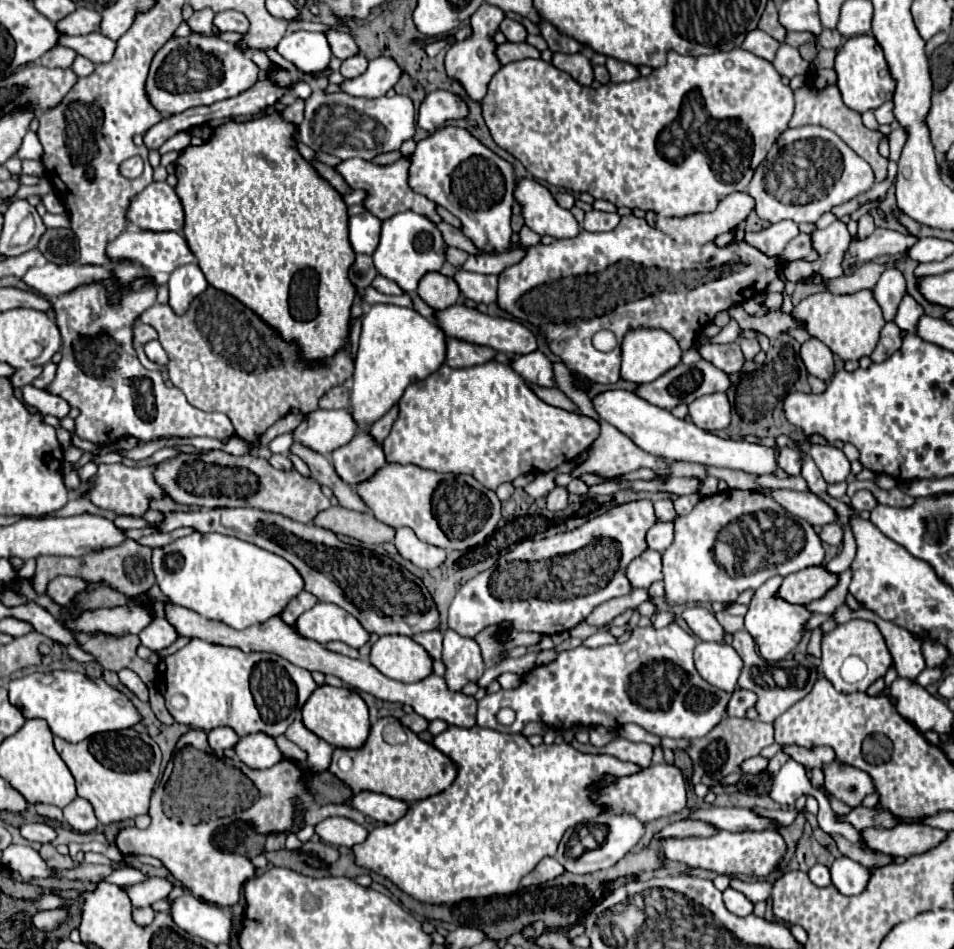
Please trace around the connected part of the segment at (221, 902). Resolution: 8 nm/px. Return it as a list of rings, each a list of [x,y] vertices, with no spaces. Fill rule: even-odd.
[[[156,789],[152,794],[152,802],[150,802],[150,826],[146,830],[138,830],[138,828],[122,828],[116,836],[116,846],[118,850],[124,854],[124,856],[136,856],[136,854],[146,854],[146,856],[154,856],[158,858],[168,870],[170,874],[182,882],[182,886],[192,892],[194,896],[198,896],[200,900],[206,900],[210,904],[216,904],[216,906],[232,906],[240,900],[242,896],[242,886],[246,880],[250,880],[254,876],[254,866],[250,864],[250,860],[246,856],[240,856],[240,854],[230,854],[230,852],[222,852],[218,848],[212,846],[212,834],[214,830],[208,826],[208,824],[182,824],[178,820],[172,820],[168,818],[164,812],[160,812],[160,802],[163,801],[163,794],[160,794],[160,790]]]

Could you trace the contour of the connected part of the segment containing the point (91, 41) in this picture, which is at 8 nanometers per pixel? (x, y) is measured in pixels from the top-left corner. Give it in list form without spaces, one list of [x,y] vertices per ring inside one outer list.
[[[92,32],[86,36],[62,36],[62,40],[58,40],[58,46],[72,48],[76,54],[86,56],[90,62],[102,64],[112,58],[116,42],[106,38],[102,32]]]

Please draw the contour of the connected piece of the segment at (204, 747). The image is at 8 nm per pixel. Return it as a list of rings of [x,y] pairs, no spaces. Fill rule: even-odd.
[[[190,730],[190,732],[186,732],[186,734],[178,740],[178,750],[182,750],[184,746],[194,746],[194,748],[210,754],[210,746],[208,746],[208,742],[206,742],[206,732],[202,732],[202,730]]]

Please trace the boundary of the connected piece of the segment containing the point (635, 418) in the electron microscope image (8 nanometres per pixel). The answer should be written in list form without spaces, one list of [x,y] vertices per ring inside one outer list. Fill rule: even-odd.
[[[624,390],[604,392],[594,398],[594,408],[606,422],[616,426],[622,434],[626,434],[638,448],[658,458],[664,458],[668,462],[676,462],[676,460],[698,462],[704,466],[732,468],[732,470],[744,470],[754,474],[772,474],[778,468],[776,454],[772,448],[750,444],[748,440],[730,440],[730,438],[714,436],[710,432],[700,430],[696,424],[688,420],[680,420],[672,416],[668,410],[652,406],[650,402],[638,398],[632,392],[624,392]]]

